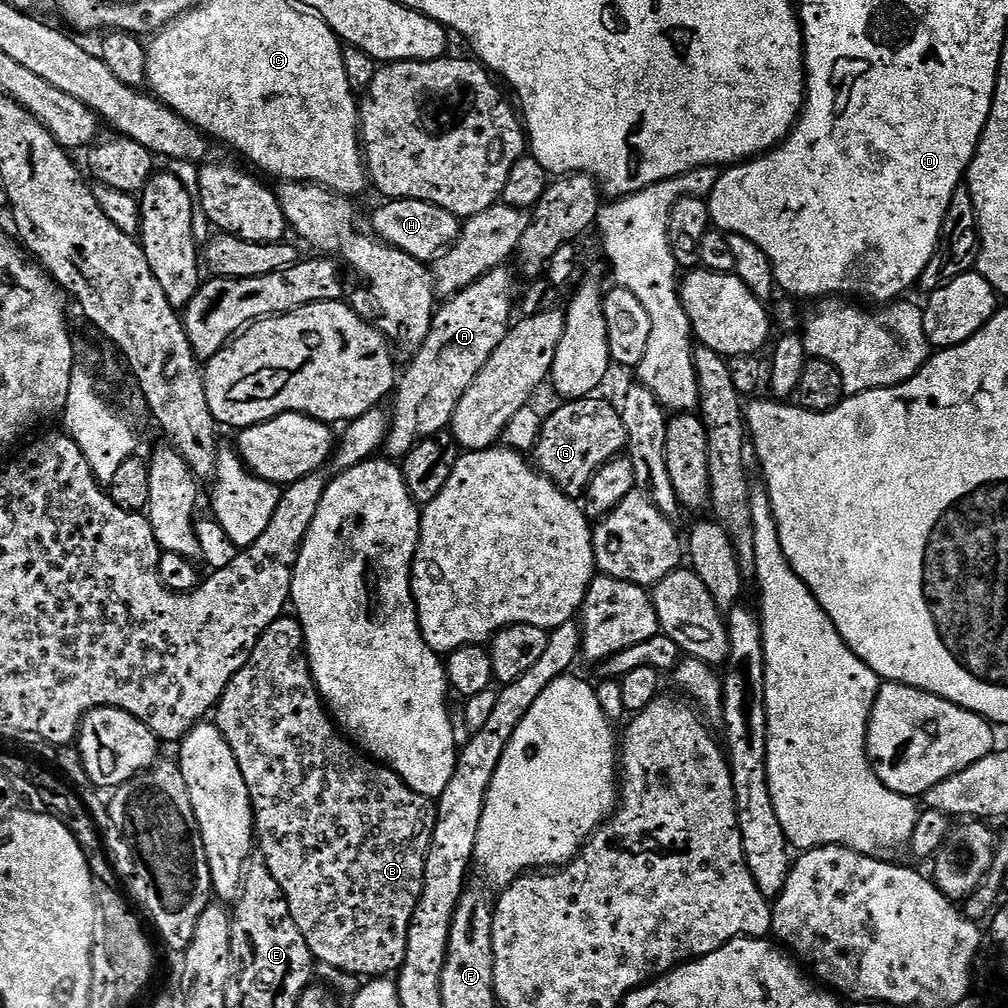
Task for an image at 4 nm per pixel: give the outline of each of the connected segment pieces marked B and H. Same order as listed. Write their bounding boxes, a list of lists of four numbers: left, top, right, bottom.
[[214,614,436,978],[370,200,461,262]]

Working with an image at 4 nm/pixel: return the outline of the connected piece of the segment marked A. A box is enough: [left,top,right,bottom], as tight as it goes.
[386,266,516,458]

